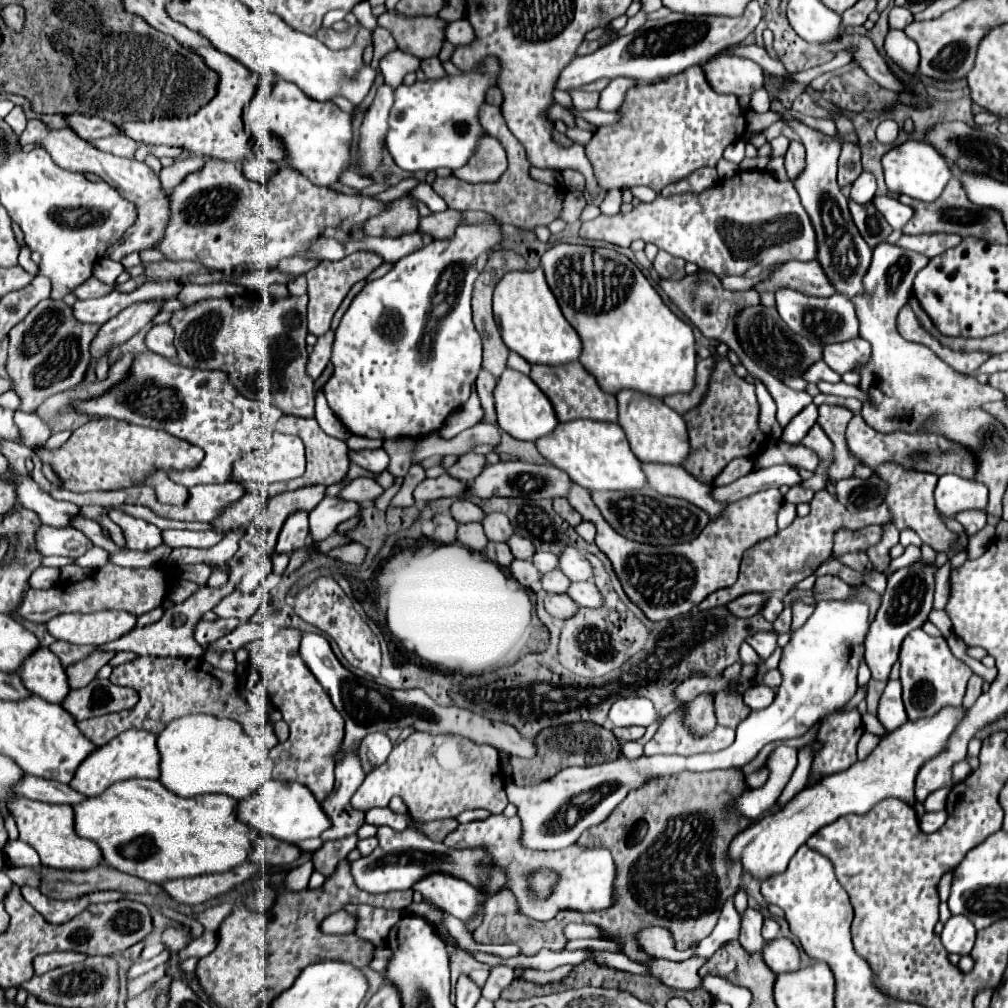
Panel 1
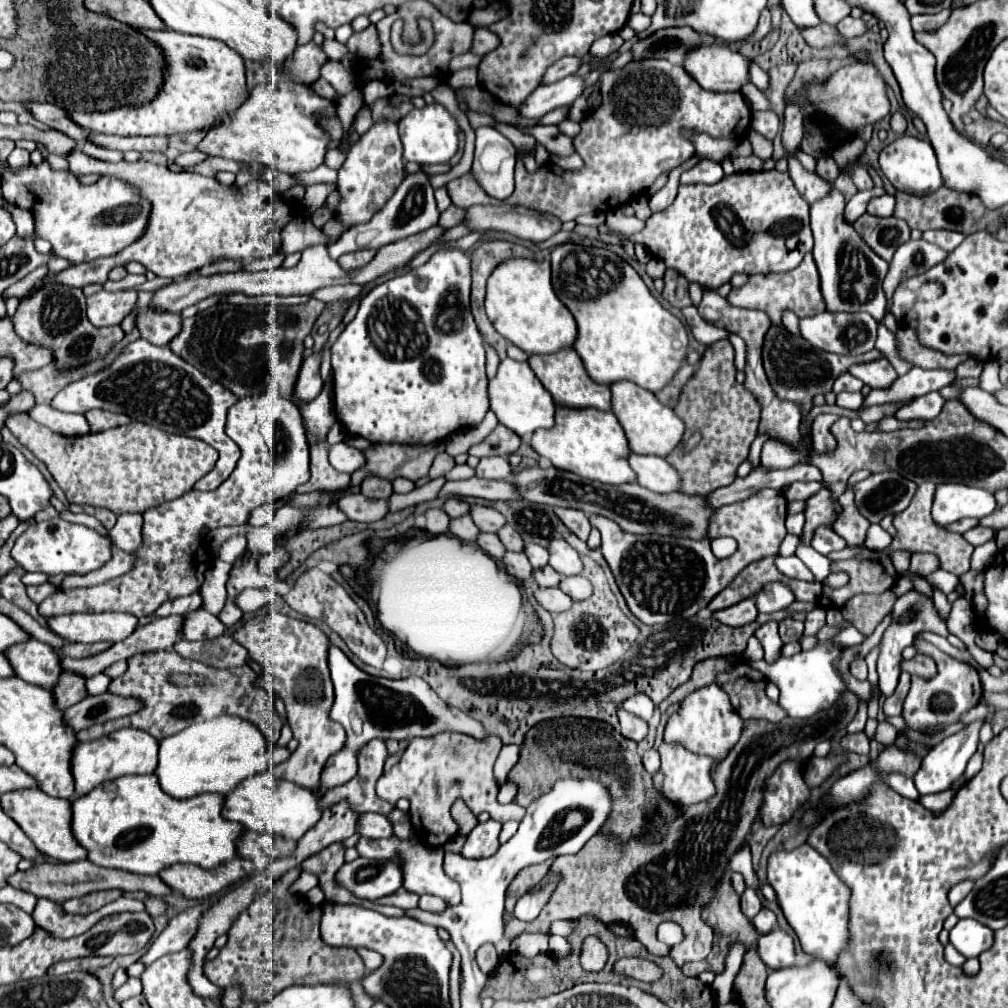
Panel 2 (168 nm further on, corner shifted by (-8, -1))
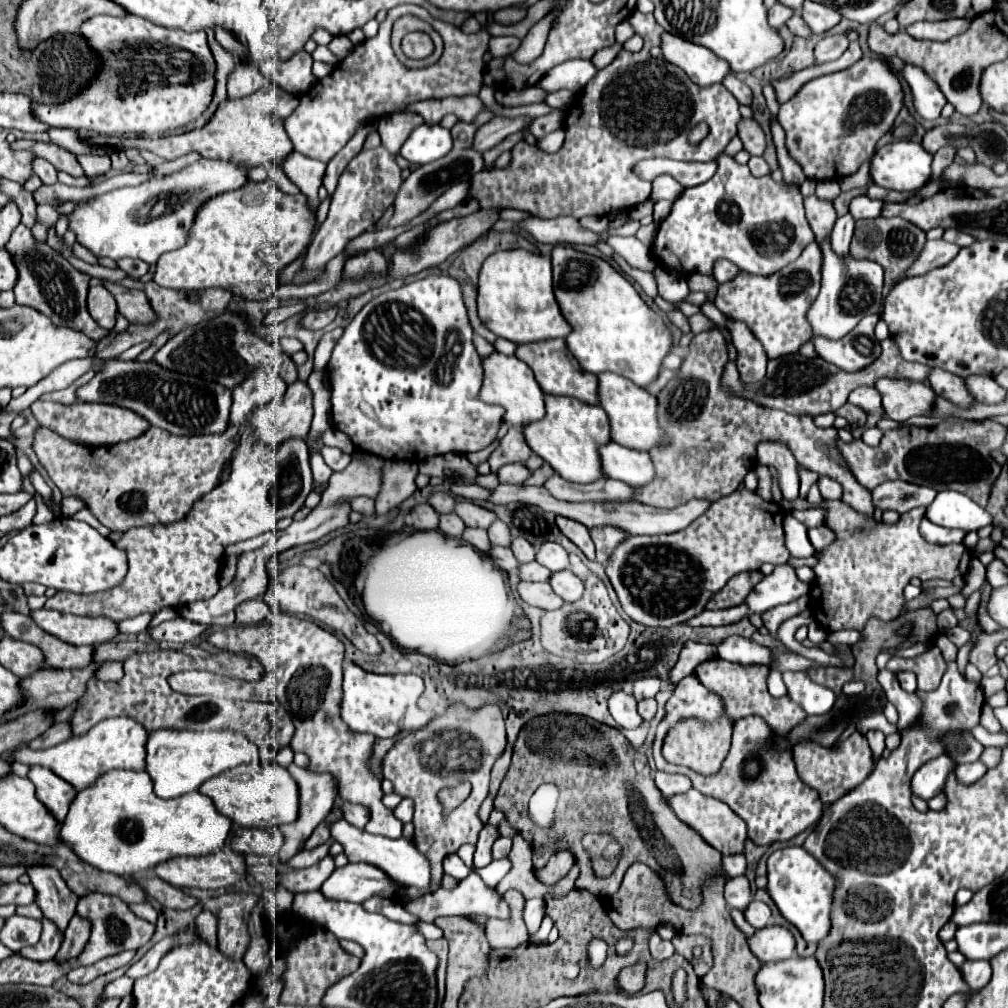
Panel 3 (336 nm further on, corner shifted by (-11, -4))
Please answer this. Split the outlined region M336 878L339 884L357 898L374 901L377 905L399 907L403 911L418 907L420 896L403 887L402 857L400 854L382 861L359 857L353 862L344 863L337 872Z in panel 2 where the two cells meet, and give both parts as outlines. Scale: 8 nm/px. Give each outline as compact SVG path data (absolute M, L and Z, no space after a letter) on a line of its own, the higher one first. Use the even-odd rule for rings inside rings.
M396 854L382 861L359 857L344 863L336 878L357 898L374 901L390 896L403 887L402 857Z
M401 887L400 890L397 890L394 894L390 894L390 896L374 900L374 903L377 903L377 905L391 905L399 907L403 911L408 911L418 907L419 899L420 896L418 894L408 891L405 887Z

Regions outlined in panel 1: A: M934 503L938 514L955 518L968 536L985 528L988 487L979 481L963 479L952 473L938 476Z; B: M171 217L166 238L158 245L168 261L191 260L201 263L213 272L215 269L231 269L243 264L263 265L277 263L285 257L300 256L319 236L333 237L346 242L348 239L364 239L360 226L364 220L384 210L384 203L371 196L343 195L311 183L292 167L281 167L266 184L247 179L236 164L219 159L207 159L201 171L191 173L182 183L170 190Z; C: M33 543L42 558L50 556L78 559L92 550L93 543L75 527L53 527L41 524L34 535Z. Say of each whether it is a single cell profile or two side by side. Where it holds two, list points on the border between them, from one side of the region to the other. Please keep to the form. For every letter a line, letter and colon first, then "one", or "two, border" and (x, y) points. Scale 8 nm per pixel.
A: two, border (985, 512), (976, 509), (962, 510), (953, 517)
B: one
C: one

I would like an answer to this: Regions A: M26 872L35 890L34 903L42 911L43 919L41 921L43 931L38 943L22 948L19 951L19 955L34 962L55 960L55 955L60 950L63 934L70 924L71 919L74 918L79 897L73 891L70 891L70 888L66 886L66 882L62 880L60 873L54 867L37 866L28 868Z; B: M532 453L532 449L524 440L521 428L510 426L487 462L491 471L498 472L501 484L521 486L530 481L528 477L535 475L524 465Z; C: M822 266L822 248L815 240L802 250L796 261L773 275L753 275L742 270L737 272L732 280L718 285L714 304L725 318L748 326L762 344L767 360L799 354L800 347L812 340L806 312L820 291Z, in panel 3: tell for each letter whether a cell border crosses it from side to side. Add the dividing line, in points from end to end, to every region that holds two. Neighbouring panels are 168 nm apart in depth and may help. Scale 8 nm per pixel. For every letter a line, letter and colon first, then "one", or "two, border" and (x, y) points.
A: two, border (43, 918), (48, 919), (62, 934)
B: two, border (524, 463), (520, 461), (510, 462), (503, 464), (496, 470)
C: one

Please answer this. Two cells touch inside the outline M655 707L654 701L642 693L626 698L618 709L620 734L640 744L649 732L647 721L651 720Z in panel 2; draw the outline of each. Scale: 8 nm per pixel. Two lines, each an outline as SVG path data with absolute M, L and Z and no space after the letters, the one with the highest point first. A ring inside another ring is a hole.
M642 693L626 698L621 704L621 708L625 709L626 712L630 712L644 721L651 720L655 707L654 701Z
M618 709L619 731L625 738L631 739L640 744L649 732L648 722L639 719L638 716L626 712L625 709Z

